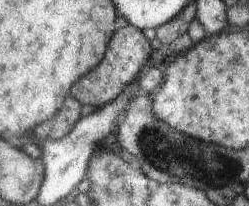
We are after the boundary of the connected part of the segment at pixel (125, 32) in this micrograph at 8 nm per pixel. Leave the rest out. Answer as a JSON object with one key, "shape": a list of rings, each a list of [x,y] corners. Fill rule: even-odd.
{"shape":[[[131,24],[117,29],[115,35],[111,37],[109,45],[107,45],[107,51],[105,51],[103,61],[93,71],[89,71],[87,77],[81,77],[79,79],[79,85],[71,85],[71,95],[79,103],[97,108],[111,103],[129,85],[134,85],[137,82],[137,73],[143,69],[144,65],[147,65],[151,51],[151,41],[145,38],[142,30],[133,27]]]}

